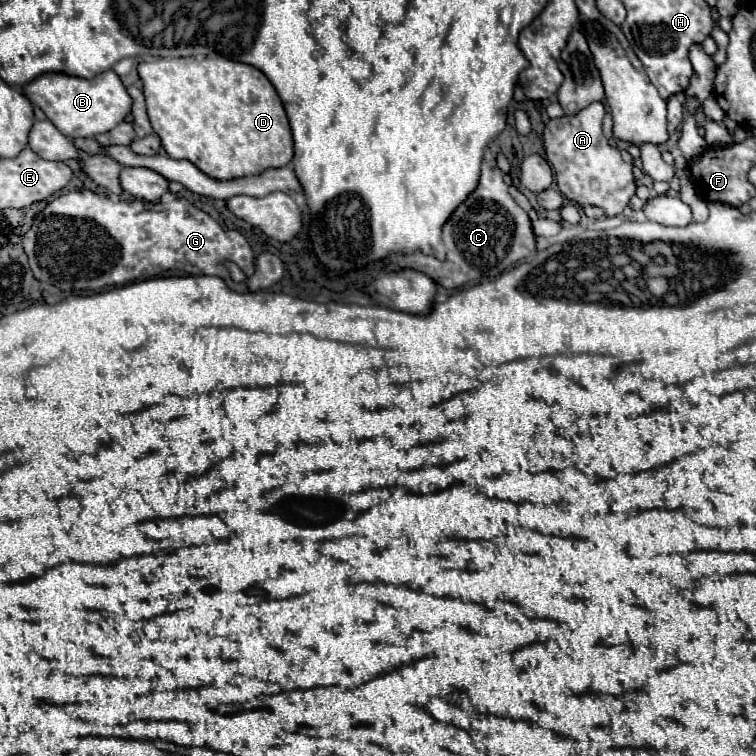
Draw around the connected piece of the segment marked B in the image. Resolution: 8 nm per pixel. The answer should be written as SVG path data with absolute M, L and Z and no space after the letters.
M107 70L91 80L61 72L41 74L39 78L23 86L23 94L47 114L47 118L57 126L57 130L61 130L61 134L65 134L71 140L91 138L101 132L113 130L117 124L125 120L133 104L123 82L113 70Z

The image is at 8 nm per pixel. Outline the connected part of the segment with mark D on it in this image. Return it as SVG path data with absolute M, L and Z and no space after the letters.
M171 58L141 62L139 76L143 80L149 122L171 158L189 160L215 180L255 176L267 168L283 168L293 160L293 134L283 102L267 76L255 66L227 58L205 58L201 62L195 58Z

